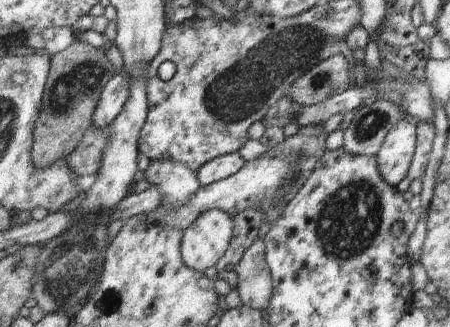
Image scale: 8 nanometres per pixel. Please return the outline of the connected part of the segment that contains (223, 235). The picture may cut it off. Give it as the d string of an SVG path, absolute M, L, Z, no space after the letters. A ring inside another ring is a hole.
M218 209L201 214L184 229L180 252L187 267L203 272L223 257L234 234L230 215Z

